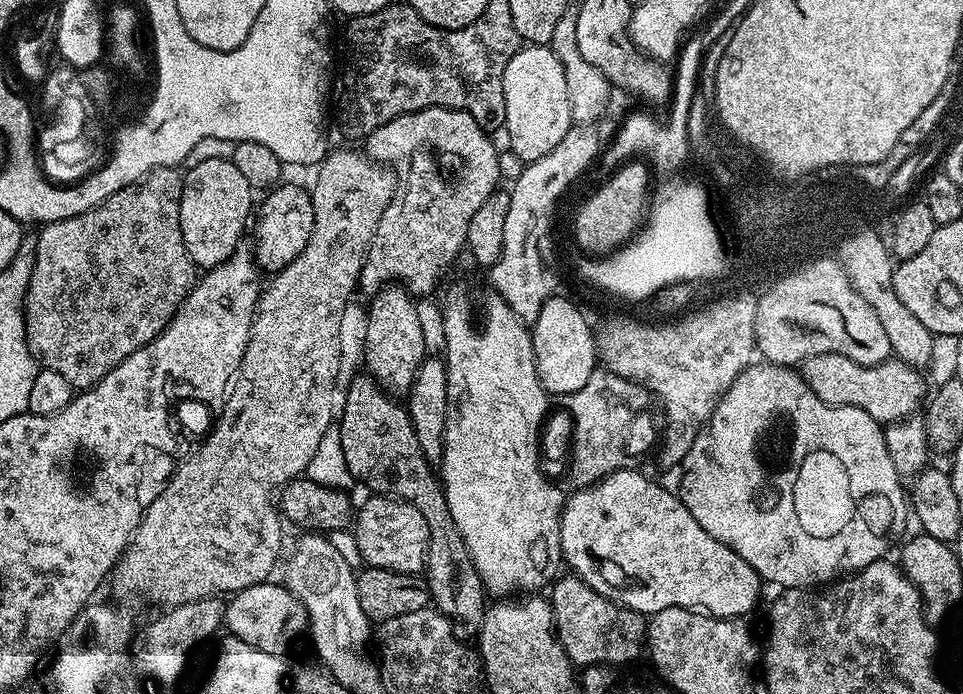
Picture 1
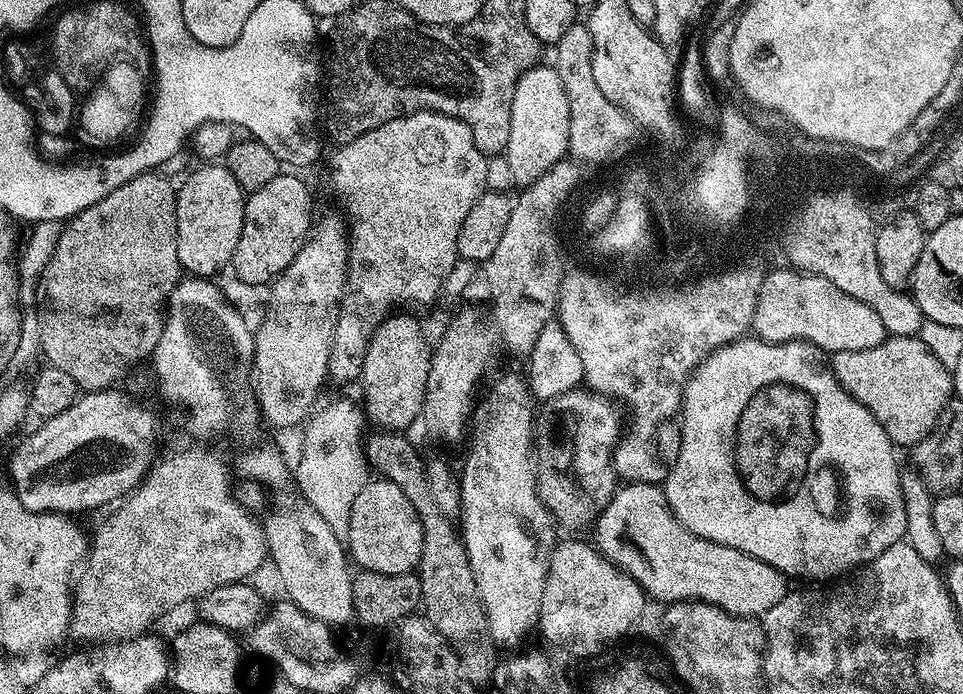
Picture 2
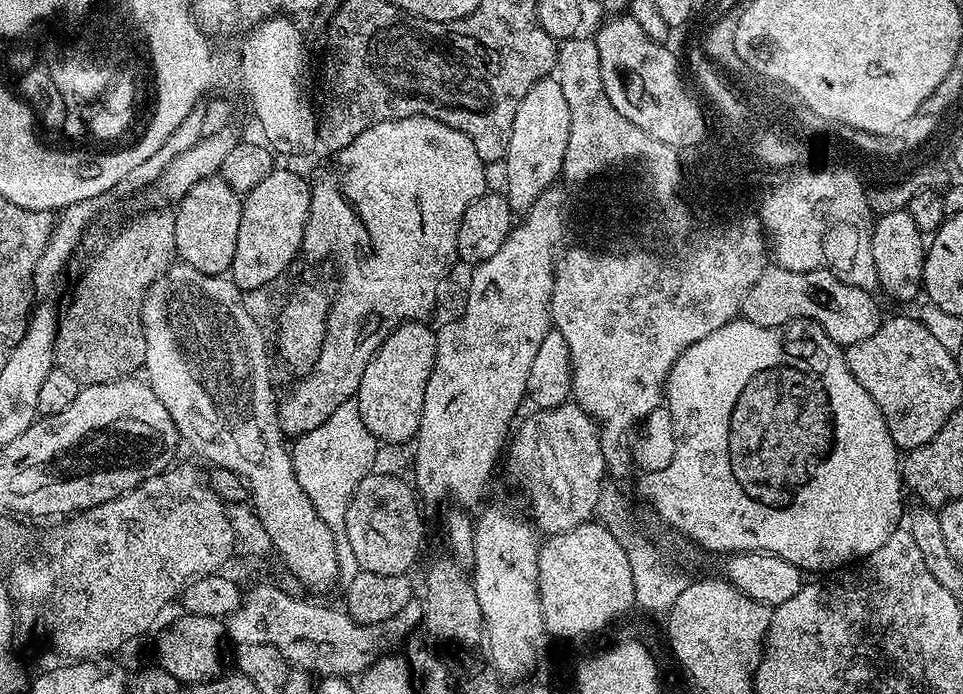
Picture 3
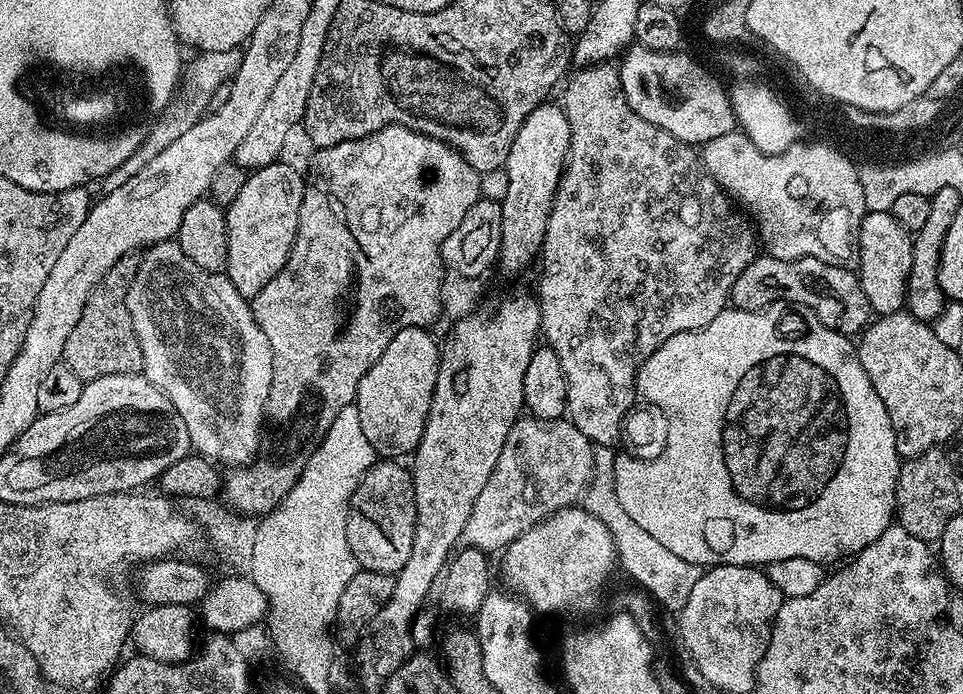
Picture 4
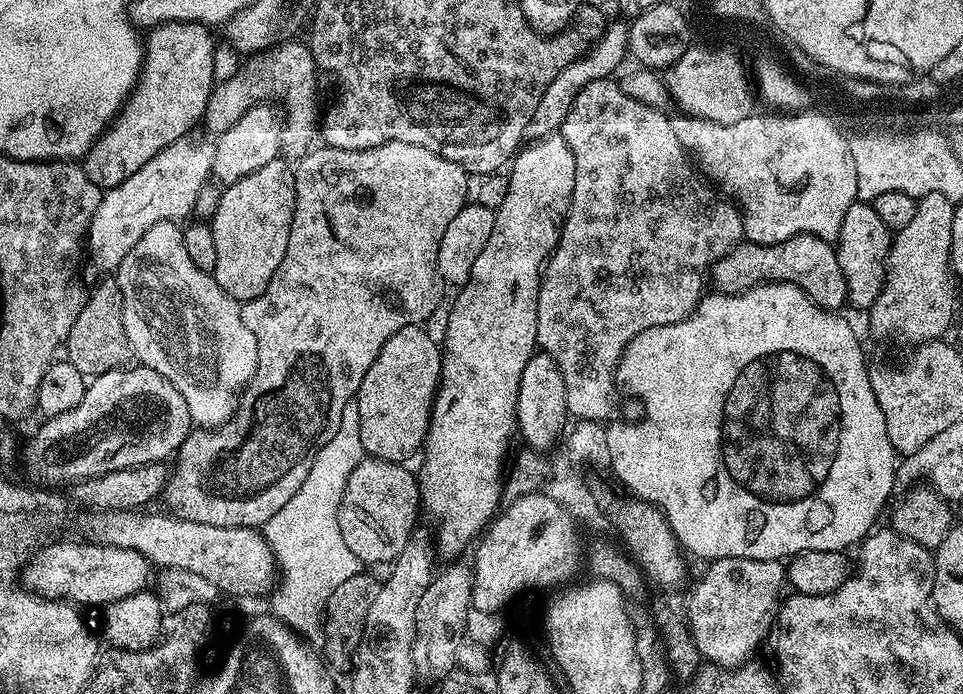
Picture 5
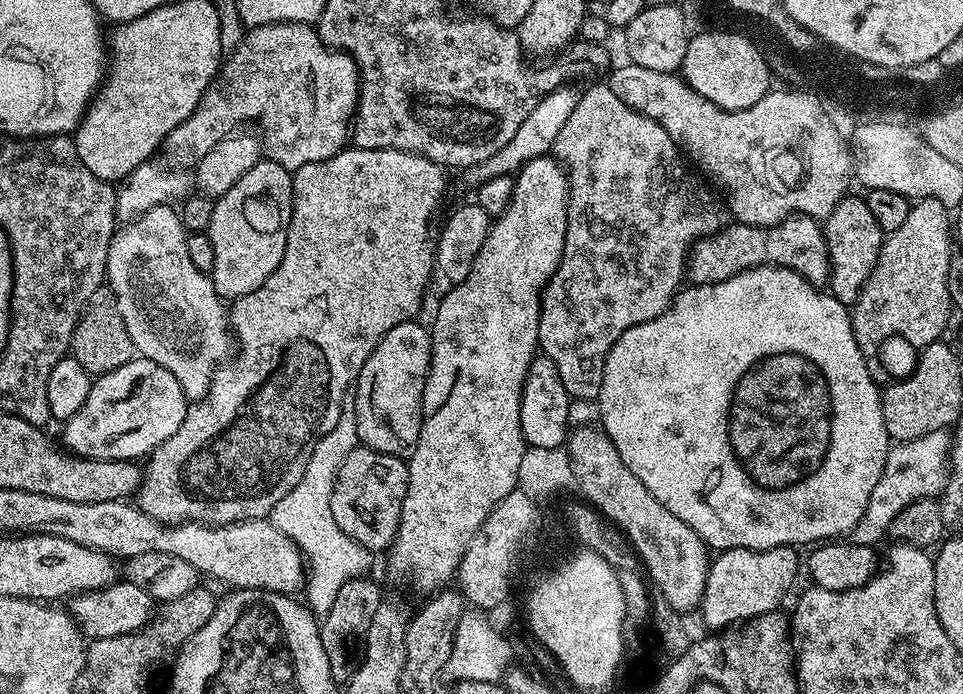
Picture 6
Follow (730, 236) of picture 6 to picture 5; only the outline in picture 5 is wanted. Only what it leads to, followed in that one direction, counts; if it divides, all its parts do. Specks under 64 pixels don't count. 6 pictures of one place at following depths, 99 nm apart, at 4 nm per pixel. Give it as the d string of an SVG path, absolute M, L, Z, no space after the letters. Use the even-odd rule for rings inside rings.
M795 236L794 238L787 240L786 242L782 242L781 244L750 244L747 242L741 242L740 245L737 246L736 249L729 254L729 256L720 260L719 263L716 264L715 268L713 268L710 274L710 280L711 283L716 283L716 286L714 286L716 292L725 292L728 296L733 296L734 294L738 294L739 292L745 292L746 290L750 290L751 288L756 288L759 286L759 284L796 284L820 308L826 308L829 310L840 310L840 307L845 307L845 305L848 304L846 278L842 274L842 266L838 262L838 258L836 257L836 249L831 243L829 243L829 241L823 240L820 237Z

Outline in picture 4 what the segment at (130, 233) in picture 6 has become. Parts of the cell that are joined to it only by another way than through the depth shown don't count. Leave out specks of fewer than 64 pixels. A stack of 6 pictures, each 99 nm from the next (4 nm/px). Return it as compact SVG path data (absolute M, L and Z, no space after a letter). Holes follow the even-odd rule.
M170 239L143 249L126 294L126 310L130 310L134 322L138 346L142 346L142 374L182 414L192 448L224 466L253 463L260 448L260 427L266 424L272 355L270 342L266 342L266 334L262 334L254 318L251 303L234 290L224 272L207 272L202 266L194 266L175 239Z

